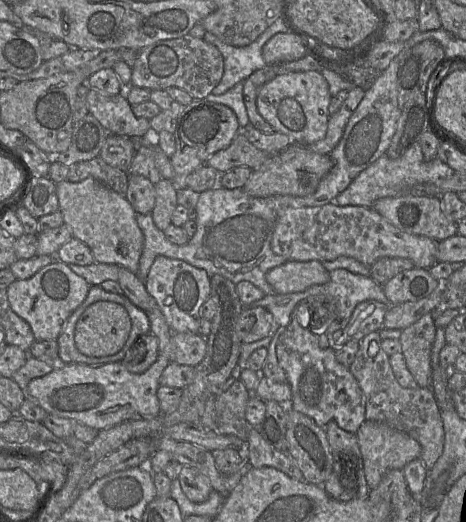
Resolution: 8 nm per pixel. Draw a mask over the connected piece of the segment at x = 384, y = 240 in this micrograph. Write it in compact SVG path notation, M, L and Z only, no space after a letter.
M328 203L315 207L289 207L276 220L271 248L286 261L332 261L338 257L354 258L368 267L383 257L406 258L417 268L431 268L436 262L439 241L406 233L372 207L339 206Z

